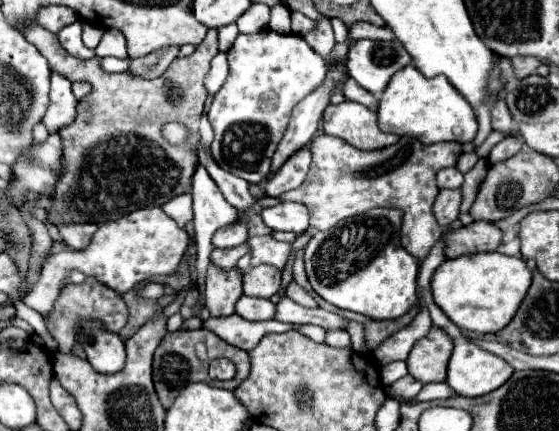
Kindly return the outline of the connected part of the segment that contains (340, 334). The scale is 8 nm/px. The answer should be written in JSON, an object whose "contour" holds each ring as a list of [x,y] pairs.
{"contour":[[[336,330],[336,332],[326,332],[326,344],[328,346],[334,346],[334,348],[350,348],[352,344],[350,344],[350,336],[348,336],[348,332],[344,332],[344,330]]]}

